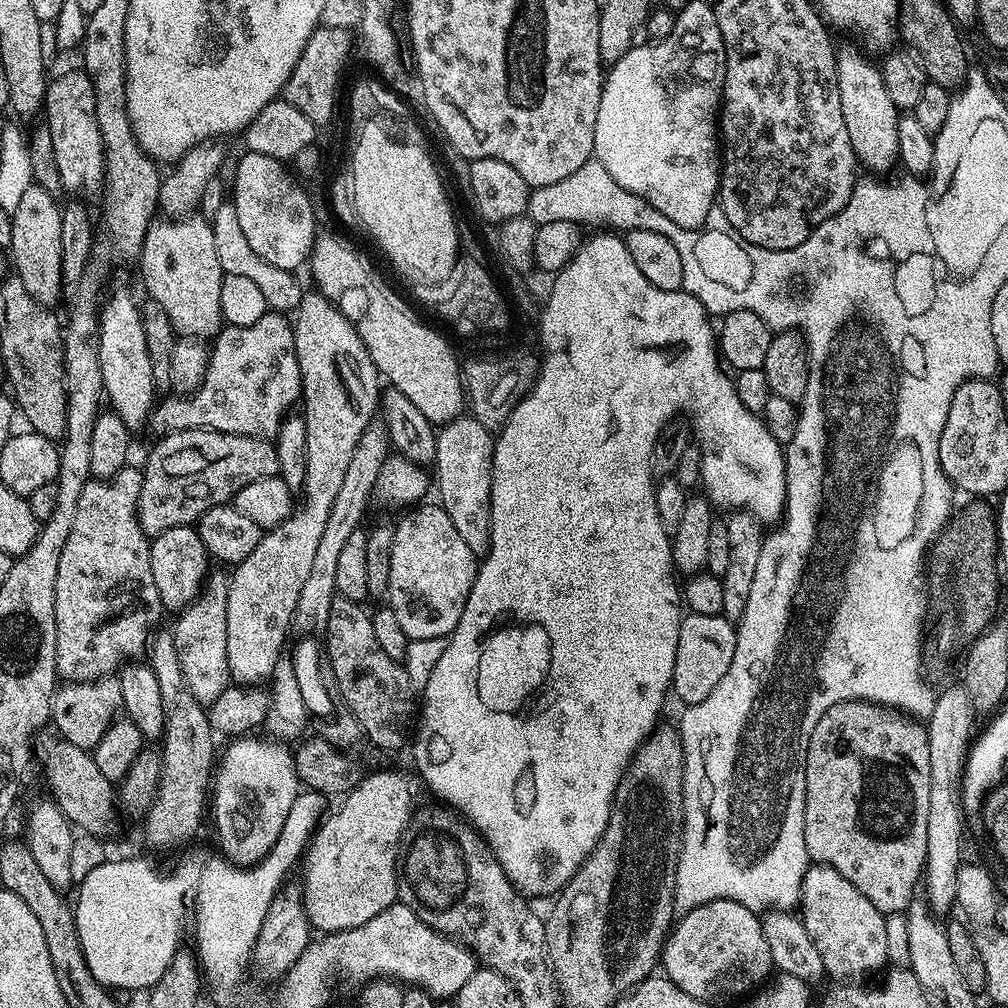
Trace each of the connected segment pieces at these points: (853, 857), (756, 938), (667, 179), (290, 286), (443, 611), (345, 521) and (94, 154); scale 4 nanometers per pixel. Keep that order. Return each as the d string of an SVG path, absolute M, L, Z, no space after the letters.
M839 699L824 711L808 735L804 773L804 837L809 861L838 870L879 912L904 912L917 893L926 858L926 818L930 814L927 727L889 706Z
M721 898L706 900L703 904L697 904L687 910L689 912L681 920L679 917L671 925L658 957L663 975L667 976L670 982L674 982L674 986L678 986L686 994L699 1000L715 1002L715 1000L724 1000L727 996L740 996L748 991L751 993L769 979L768 971L772 972L774 968L770 947L766 944L761 917L753 909L733 900Z
M635 46L632 47L617 64L611 65L606 72L604 89L602 90L602 102L598 106L595 159L600 160L602 166L606 166L606 170L610 170L610 178L614 178L614 182L618 182L618 186L646 198L646 202L650 202L650 206L654 206L659 212L666 214L666 218L670 218L670 222L678 222L678 226L683 228L700 228L702 222L706 222L710 210L718 200L720 164L718 163L718 144L717 141L716 144L712 141L712 132L714 136L723 91L724 76L714 76L714 80L710 80L710 84L708 84L708 90L666 90L666 92L660 92L656 96L654 94L642 94L646 90L642 90L642 82L640 82L640 52Z
M223 202L216 212L211 213L210 223L214 234L214 250L218 250L220 269L229 276L250 278L250 282L255 282L258 285L258 290L262 290L262 298L266 298L271 311L281 314L291 313L299 304L302 295L302 288L296 285L294 278L296 276L291 271L279 269L278 266L266 262L250 248L245 235L242 234L242 227L238 224L234 204Z
M421 503L413 507L409 516L395 521L392 534L392 549L389 554L389 580L386 593L386 604L394 610L394 618L398 618L398 626L407 634L409 641L439 640L451 636L462 618L462 610L466 598L472 589L472 580L476 577L478 558L462 542L458 530L454 530L454 522L450 522L450 514L439 503Z
M373 422L358 438L358 446L354 450L354 458L350 458L350 466L346 470L346 478L342 478L342 490L338 490L338 498L334 498L334 506L330 516L326 518L326 528L318 538L318 548L314 550L314 560L310 566L310 574L300 590L301 596L312 596L312 600L324 600L324 596L334 596L334 566L338 562L338 553L343 543L352 532L361 527L360 511L364 508L364 495L373 491L380 467L390 454L388 429L383 423Z
M83 70L64 72L60 77L53 79L48 85L48 93L44 96L42 109L43 119L50 130L50 139L54 142L54 162L58 162L60 183L65 189L72 192L96 192L102 188L104 178L104 147L96 121L96 99L94 86Z

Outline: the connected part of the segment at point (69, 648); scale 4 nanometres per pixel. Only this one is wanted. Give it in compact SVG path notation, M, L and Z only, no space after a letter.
M125 466L110 477L89 479L82 490L82 498L78 498L74 522L61 548L53 594L56 674L68 682L95 680L115 673L122 661L139 657L136 655L145 651L150 640L152 607L160 604L160 595L156 593L154 574L150 574L150 540L140 529L136 517L136 503L144 477L143 471L136 468Z

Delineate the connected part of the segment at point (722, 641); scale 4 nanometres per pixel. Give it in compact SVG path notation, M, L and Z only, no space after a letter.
M688 612L681 615L678 630L678 650L674 654L674 670L670 685L671 695L681 700L681 705L702 702L722 682L726 670L730 670L730 662L734 658L736 630L733 621L722 614L698 614Z

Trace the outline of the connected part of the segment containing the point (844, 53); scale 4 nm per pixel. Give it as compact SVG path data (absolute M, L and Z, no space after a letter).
M852 44L839 45L836 57L836 77L842 102L842 118L846 121L846 134L850 134L850 146L854 150L859 163L868 167L872 174L888 174L892 167L897 167L900 146L898 144L898 118L901 113L891 101L890 91L886 88L884 73L878 67L877 61L867 60Z

